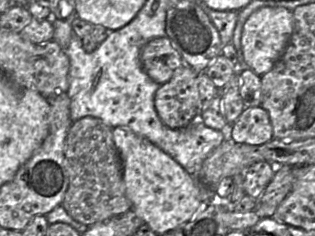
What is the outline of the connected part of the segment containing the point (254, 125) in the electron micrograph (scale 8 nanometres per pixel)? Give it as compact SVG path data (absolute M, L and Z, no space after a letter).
M245 107L232 125L232 140L237 144L263 145L271 141L273 127L267 111L262 107Z

